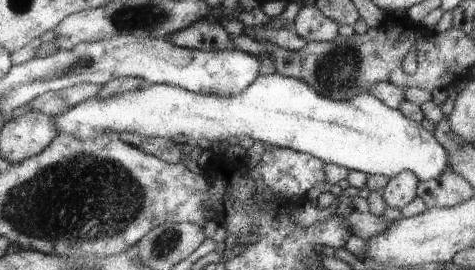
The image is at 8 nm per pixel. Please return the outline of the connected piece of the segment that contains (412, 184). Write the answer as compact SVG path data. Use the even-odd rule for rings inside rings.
M410 171L393 176L381 190L386 204L399 209L410 204L417 196L419 182L418 177Z

